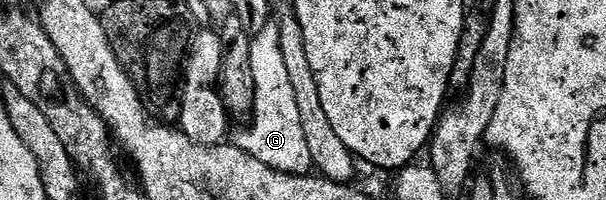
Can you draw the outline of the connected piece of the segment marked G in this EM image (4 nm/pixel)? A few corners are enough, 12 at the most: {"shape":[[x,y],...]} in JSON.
{"shape":[[279,28],[251,40],[255,108],[241,146],[286,175],[313,164]]}

